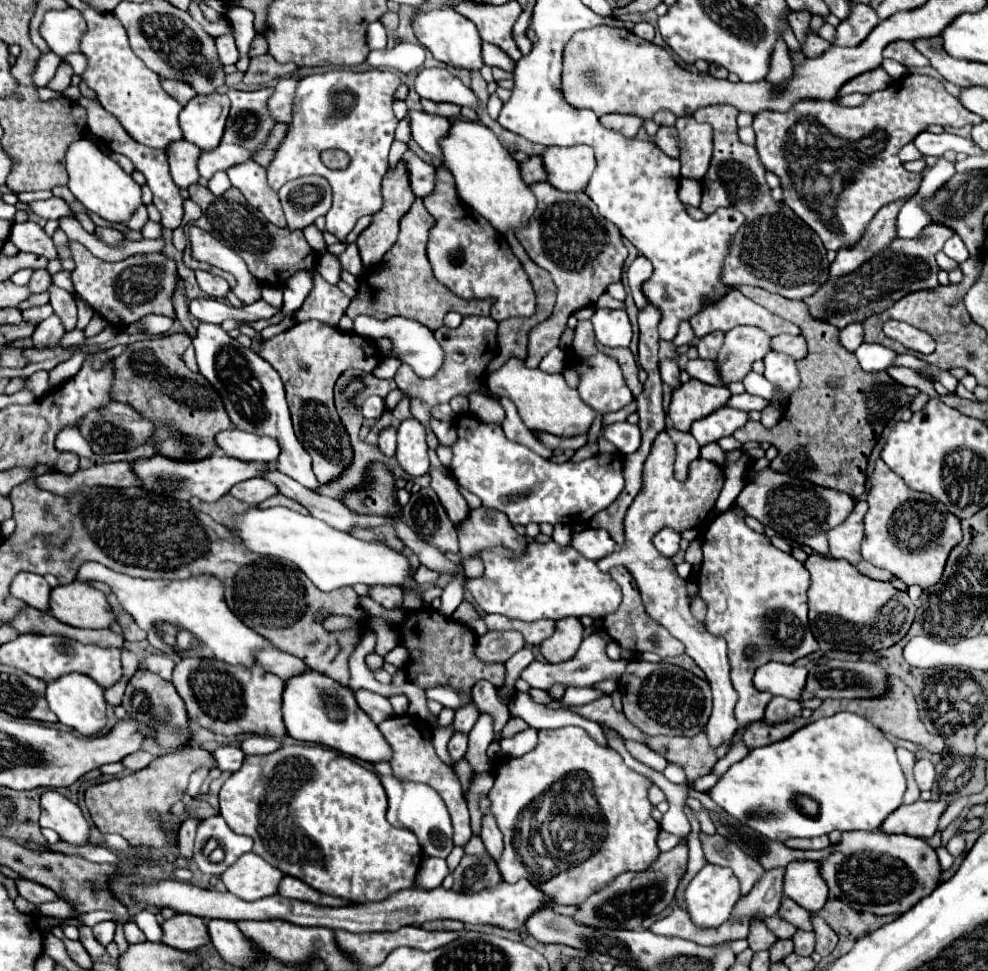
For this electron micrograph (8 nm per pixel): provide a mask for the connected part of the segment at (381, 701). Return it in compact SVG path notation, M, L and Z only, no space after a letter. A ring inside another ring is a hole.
M364 689L362 691L354 691L354 695L356 695L358 705L370 715L370 719L374 723L382 723L384 719L390 719L394 715L392 705L390 705L390 701L386 697L376 695L372 691L364 691Z

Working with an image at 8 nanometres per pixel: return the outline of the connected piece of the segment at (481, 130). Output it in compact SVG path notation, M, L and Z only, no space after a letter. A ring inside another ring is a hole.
M456 117L450 121L450 129L446 137L440 139L442 149L442 163L456 179L456 189L460 199L478 215L490 221L494 229L500 233L508 229L524 227L526 221L532 217L536 209L536 197L522 183L520 167L498 141L498 137L486 127L476 121L466 121Z

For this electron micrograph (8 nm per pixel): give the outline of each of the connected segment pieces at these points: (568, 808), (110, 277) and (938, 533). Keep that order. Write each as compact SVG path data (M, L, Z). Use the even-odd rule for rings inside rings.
M580 727L540 729L538 747L522 757L498 761L494 765L494 775L494 785L487 796L492 801L492 813L504 835L506 883L516 883L518 879L526 877L532 885L550 895L556 905L578 905L620 873L646 871L660 853L660 849L656 849L660 827L652 817L652 803L648 801L648 787L652 781L628 769L614 749L600 747ZM544 821L548 821L548 841L542 835Z
M70 241L72 259L76 269L72 273L72 283L76 293L96 311L100 313L112 327L128 327L136 323L144 315L164 315L176 319L172 295L176 291L176 261L170 259L166 253L146 253L146 255L132 255L126 261L106 263L94 257L84 245Z
M882 459L876 461L876 467L868 477L866 501L868 513L864 517L866 531L862 539L862 557L872 565L890 571L908 587L918 585L926 591L936 585L950 551L962 541L960 519L934 497L906 487L902 477L898 477Z

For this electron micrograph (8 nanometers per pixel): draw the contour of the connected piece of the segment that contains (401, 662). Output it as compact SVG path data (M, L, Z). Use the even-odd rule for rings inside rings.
M399 644L384 657L384 661L393 664L397 668L402 668L408 661L408 651Z

